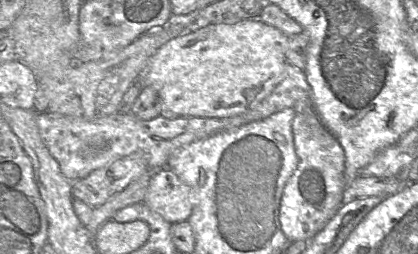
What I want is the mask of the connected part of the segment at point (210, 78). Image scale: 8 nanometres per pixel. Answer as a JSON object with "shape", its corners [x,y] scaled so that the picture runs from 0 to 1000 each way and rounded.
{"shape":[[[617,71],[560,94],[500,94],[452,134],[407,157],[361,228],[330,307],[337,350],[366,343],[385,394],[383,457],[553,461],[598,429],[636,386],[675,311],[694,146]]]}

